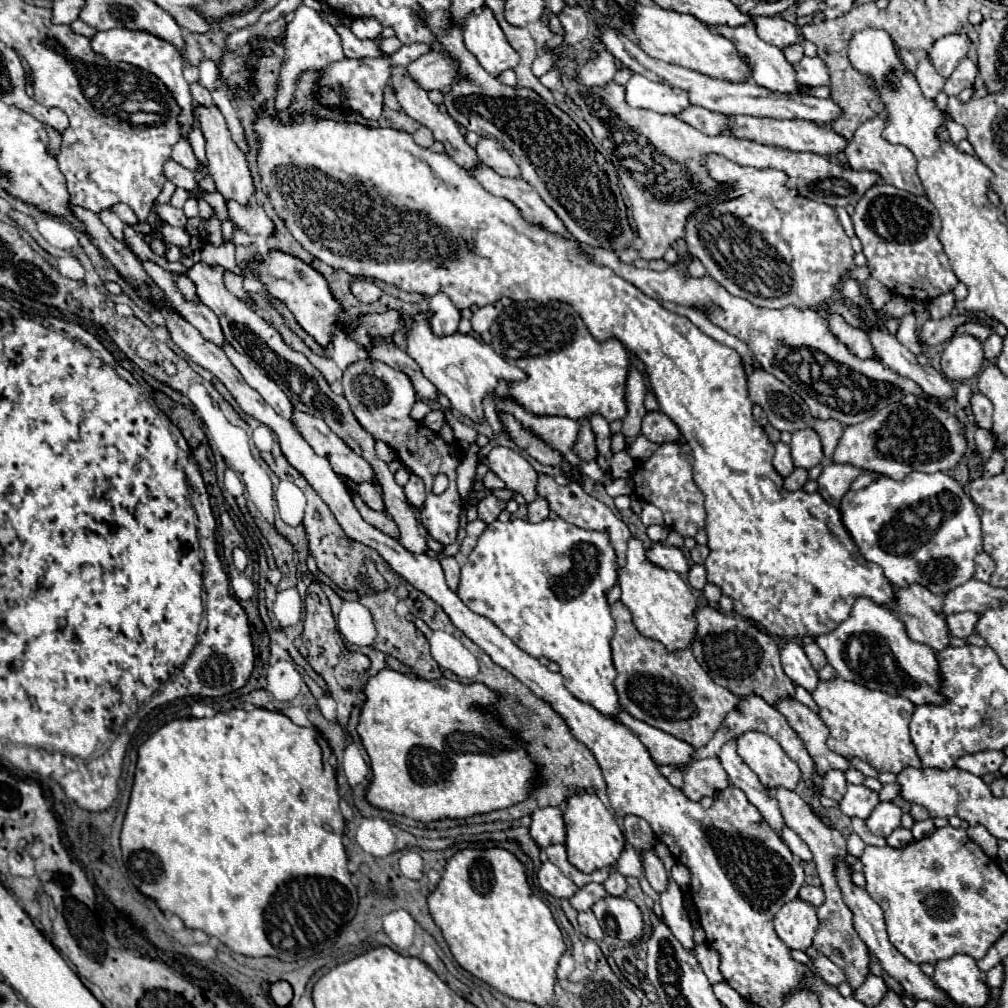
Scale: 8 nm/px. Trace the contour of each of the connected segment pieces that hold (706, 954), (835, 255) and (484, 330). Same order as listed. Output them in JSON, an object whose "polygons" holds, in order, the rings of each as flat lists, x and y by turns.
{"polygons":[[[700,944,694,950,696,950,696,958,702,964,702,970,704,970,706,978,710,980,710,984,722,982,724,978,720,974,720,956,718,956,718,952,714,948,706,946,706,944]],[[710,154,704,156,706,172,708,176,724,188,724,194,720,194,716,200,708,200,706,204,698,206,686,220,684,226,684,242,688,248,688,254,696,260,700,260,712,280,722,284,726,292,738,298,750,300,758,308,810,308,826,318,828,328,846,348,850,348,852,356,858,358,874,358,874,346,870,344,870,336,865,329,854,328,842,320,838,313,830,313,827,307,833,302,842,302,846,306,856,306,861,310,861,316,869,324,884,323,892,336,896,336,896,330,900,326,900,318,887,319,882,310,874,310,862,304,854,304,852,300,844,298,840,288,842,282,848,276,850,270,856,268,854,264,854,250,850,244,848,234,844,232,844,226,840,224,836,210,828,204,816,202,810,196,802,196,798,188,788,184,788,176,778,170,758,170,758,168,742,168,740,164,734,164,726,160,724,156]],[[494,302,494,304,488,304,488,306,478,308,470,320,474,332,480,334,484,340,488,340,488,331,500,310,502,310,502,304,500,302]]]}

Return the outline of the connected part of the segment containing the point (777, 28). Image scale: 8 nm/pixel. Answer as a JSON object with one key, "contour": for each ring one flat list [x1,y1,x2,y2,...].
{"contour":[[758,16,754,18,756,22,756,34,768,42,768,44,774,44,778,46,780,50,788,48,790,44,796,44,800,42,802,38,798,36,798,26,792,24,792,22,786,22,784,18,780,16,774,16,774,18,764,18,764,16]]}

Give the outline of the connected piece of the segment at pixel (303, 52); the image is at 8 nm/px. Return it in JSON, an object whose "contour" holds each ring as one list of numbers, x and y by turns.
{"contour":[[304,4,298,6,298,10,294,12,294,20,288,24,286,36,284,36,284,54,282,54,282,66,278,72,276,98,274,98,276,114,284,114,290,108,290,102,294,98,302,72,320,70,322,66,328,66,330,62,338,62,342,58,344,58,342,44,340,44,338,34,334,32,334,28,326,20,322,20,322,16,316,10,312,10]]}

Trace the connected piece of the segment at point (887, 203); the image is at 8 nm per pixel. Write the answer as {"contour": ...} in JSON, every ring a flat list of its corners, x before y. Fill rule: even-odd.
{"contour":[[890,184,874,186,858,200,852,224,862,242,872,276,894,294,930,302,958,284,950,260,938,240,940,214,926,196,914,196]]}

